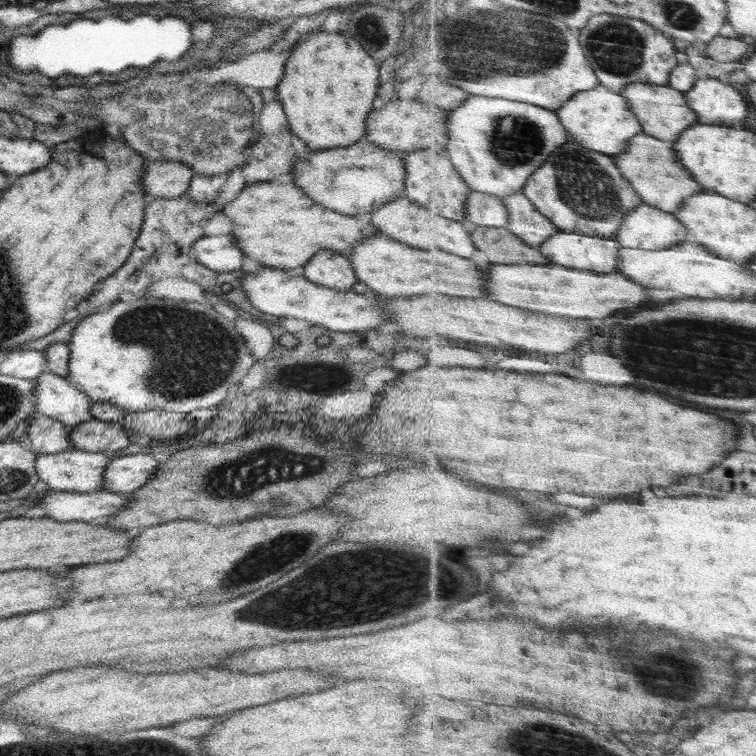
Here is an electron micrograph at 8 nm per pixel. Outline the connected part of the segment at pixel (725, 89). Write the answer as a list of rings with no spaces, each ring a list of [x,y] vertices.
[[[704,77],[686,93],[688,104],[701,115],[704,124],[733,124],[748,116],[748,100],[724,78]]]

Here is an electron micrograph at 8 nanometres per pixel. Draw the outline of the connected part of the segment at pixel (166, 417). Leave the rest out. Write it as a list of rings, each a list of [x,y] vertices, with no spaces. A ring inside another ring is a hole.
[[[154,409],[144,412],[128,413],[121,425],[129,433],[146,436],[152,440],[168,439],[186,432],[191,426],[191,415],[168,412],[166,409]]]

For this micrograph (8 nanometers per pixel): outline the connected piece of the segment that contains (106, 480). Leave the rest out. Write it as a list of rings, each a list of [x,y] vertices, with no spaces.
[[[144,453],[114,457],[103,474],[103,490],[132,493],[154,474],[160,464],[154,456]]]

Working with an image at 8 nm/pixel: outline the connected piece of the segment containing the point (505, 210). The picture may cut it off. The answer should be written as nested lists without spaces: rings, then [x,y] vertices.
[[[480,191],[470,193],[468,202],[469,217],[466,224],[470,226],[506,227],[510,222],[509,207],[505,202],[505,197],[494,196]]]

